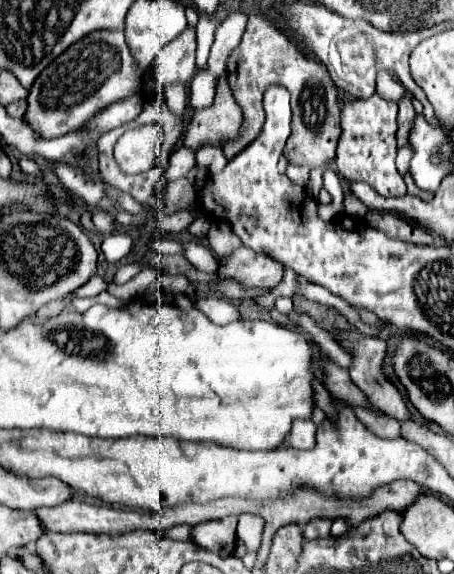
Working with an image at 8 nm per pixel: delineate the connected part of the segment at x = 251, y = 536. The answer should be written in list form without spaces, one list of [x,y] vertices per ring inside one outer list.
[[[240,514],[238,516],[238,536],[246,542],[248,552],[260,548],[262,530],[264,530],[262,518],[258,518],[254,514]]]

